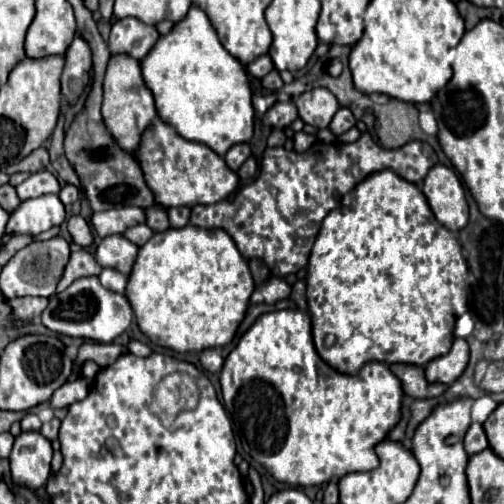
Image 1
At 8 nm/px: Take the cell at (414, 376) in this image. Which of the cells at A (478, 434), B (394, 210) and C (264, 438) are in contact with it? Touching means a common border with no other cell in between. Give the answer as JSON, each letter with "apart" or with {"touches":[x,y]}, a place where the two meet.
{"A":"apart","B":{"touches":[406,363]},"C":{"touches":[398,379]}}

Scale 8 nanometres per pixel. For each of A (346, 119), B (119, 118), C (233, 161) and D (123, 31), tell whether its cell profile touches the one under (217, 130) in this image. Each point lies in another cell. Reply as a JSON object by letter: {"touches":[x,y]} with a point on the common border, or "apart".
{"A":"apart","B":{"touches":[149,90]},"C":{"touches":[234,145]},"D":{"touches":[151,49]}}

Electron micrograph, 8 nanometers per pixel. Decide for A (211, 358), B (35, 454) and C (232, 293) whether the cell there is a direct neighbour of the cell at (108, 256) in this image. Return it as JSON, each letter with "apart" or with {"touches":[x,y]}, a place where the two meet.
{"A":"apart","B":"apart","C":{"touches":[134,261]}}

